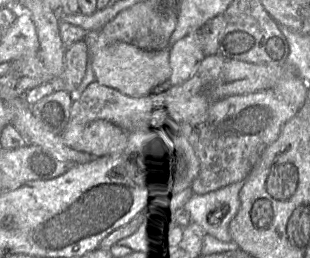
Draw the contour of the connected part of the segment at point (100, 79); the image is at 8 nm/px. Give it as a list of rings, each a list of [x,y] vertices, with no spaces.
[[[87,31],[84,42],[88,48],[95,81],[100,85],[119,91],[129,97],[143,97],[151,94],[152,90],[169,80],[171,76],[170,51],[144,51],[135,46],[114,42],[99,46],[99,31]]]

